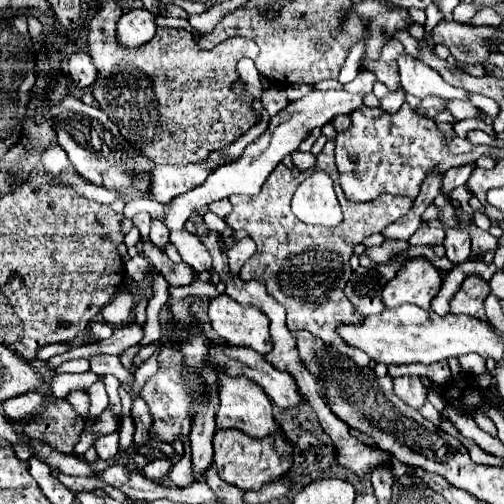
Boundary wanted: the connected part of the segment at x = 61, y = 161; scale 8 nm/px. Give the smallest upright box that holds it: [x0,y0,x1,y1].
[42,146,70,176]

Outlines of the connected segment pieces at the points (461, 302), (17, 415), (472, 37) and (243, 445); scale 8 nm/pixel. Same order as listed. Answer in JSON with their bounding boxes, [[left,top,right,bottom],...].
[[452,274,490,318],[2,392,44,422],[432,22,502,64],[214,430,294,490]]

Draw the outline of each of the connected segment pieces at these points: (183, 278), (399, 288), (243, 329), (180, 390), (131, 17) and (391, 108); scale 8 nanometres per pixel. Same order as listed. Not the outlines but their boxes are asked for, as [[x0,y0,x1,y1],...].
[[142,240,194,286],[382,258,444,308],[208,294,272,354],[142,348,192,442],[118,8,156,46],[372,82,406,112]]

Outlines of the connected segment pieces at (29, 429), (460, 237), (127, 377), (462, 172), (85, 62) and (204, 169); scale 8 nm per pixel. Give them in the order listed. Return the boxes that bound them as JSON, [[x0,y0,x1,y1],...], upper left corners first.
[[24,400,82,452],[444,226,470,266],[90,356,134,382],[442,164,476,196],[68,50,98,88],[148,158,234,202]]

